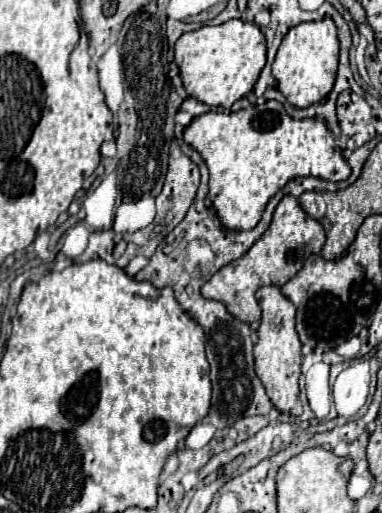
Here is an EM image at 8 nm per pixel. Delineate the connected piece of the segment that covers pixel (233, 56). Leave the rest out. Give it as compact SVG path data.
M230 19L216 27L204 25L192 33L184 33L174 49L188 95L210 107L232 107L254 89L266 65L266 39L260 27L242 19Z

